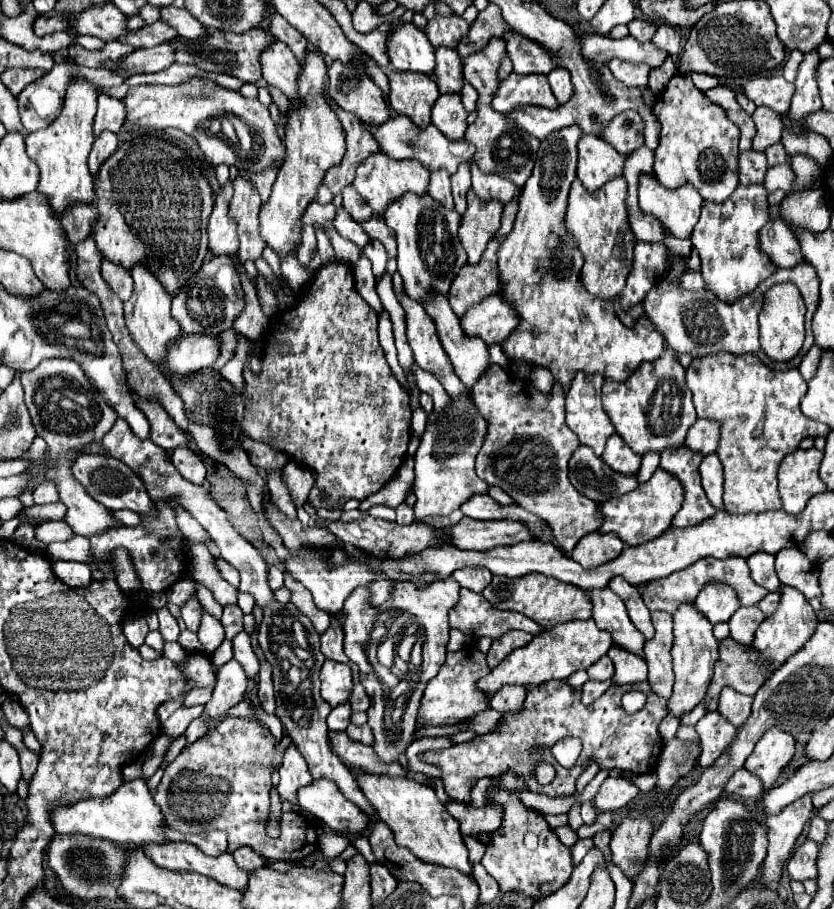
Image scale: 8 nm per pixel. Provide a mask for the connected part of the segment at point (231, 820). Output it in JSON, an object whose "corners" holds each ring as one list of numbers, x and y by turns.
{"corners":[[225,717,213,731,197,739,195,743,183,747,179,757,167,765,157,791,153,795,155,803,161,807,167,827,187,833,187,829,221,829,229,837,227,853,237,847,249,845,267,861,301,861,307,859,315,849,315,827,305,821,303,815,285,813,281,815,279,827,281,835,271,839,267,835,269,819,269,791,271,775,269,767,281,761,281,751,289,743,285,735,281,747,275,749,275,737,269,729,237,717]]}

